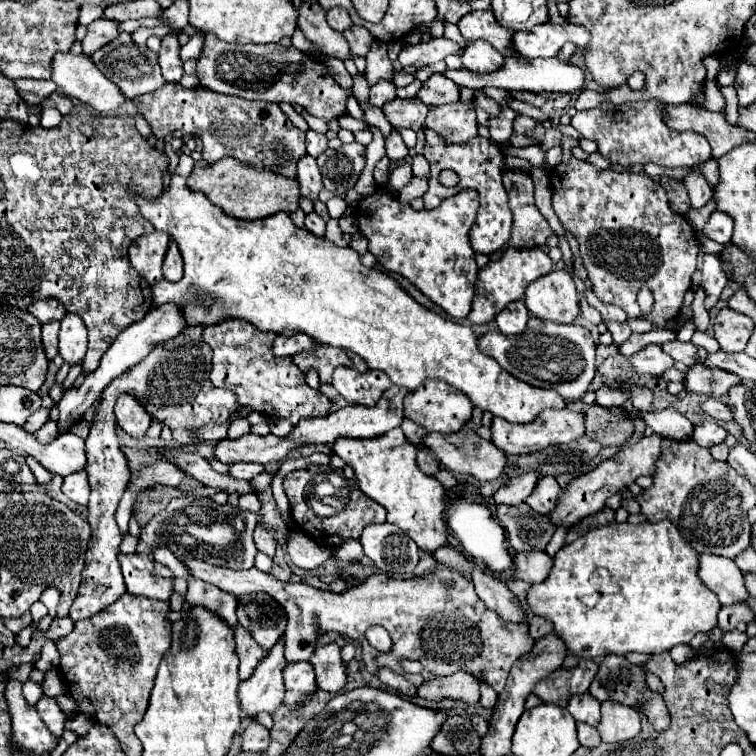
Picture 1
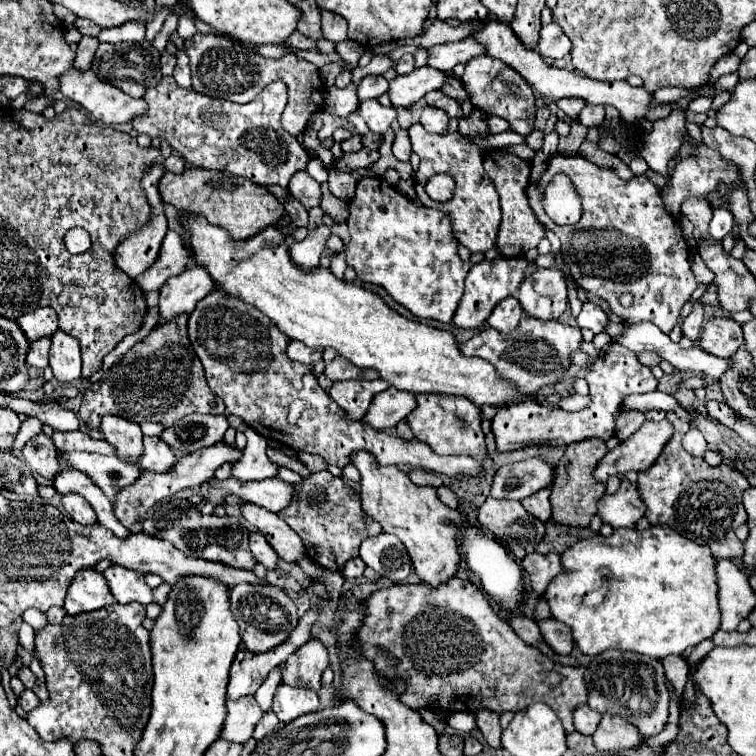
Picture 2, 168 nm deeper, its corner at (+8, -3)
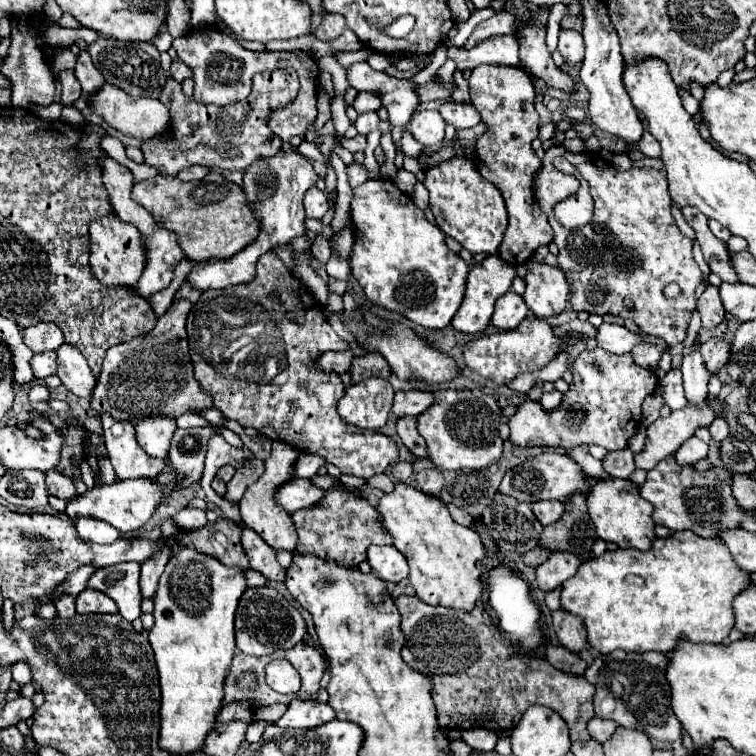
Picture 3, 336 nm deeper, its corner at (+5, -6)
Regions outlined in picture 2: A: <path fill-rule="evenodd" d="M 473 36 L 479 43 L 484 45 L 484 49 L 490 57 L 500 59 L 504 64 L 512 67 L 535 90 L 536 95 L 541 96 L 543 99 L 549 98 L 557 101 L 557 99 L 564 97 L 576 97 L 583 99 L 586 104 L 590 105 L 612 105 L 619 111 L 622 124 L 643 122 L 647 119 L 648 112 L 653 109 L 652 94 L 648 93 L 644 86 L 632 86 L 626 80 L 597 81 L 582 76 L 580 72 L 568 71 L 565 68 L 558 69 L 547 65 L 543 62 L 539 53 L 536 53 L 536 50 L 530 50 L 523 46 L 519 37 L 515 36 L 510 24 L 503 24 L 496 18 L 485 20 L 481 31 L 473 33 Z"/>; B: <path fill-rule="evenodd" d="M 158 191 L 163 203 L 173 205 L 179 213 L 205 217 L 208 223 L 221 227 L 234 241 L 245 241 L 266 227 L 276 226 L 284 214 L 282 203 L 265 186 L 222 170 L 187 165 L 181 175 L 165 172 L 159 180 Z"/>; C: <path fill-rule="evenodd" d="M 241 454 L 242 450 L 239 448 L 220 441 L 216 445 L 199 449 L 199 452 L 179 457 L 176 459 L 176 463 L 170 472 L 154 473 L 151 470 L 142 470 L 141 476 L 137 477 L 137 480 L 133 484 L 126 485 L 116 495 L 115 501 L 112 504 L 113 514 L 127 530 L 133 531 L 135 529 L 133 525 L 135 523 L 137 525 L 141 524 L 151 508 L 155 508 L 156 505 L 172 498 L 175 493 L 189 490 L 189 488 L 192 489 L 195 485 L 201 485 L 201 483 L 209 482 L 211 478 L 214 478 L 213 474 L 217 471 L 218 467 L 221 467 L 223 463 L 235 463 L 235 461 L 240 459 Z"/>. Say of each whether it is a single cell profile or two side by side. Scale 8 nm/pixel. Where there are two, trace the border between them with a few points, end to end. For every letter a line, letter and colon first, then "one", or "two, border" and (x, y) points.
A: one
B: one
C: one

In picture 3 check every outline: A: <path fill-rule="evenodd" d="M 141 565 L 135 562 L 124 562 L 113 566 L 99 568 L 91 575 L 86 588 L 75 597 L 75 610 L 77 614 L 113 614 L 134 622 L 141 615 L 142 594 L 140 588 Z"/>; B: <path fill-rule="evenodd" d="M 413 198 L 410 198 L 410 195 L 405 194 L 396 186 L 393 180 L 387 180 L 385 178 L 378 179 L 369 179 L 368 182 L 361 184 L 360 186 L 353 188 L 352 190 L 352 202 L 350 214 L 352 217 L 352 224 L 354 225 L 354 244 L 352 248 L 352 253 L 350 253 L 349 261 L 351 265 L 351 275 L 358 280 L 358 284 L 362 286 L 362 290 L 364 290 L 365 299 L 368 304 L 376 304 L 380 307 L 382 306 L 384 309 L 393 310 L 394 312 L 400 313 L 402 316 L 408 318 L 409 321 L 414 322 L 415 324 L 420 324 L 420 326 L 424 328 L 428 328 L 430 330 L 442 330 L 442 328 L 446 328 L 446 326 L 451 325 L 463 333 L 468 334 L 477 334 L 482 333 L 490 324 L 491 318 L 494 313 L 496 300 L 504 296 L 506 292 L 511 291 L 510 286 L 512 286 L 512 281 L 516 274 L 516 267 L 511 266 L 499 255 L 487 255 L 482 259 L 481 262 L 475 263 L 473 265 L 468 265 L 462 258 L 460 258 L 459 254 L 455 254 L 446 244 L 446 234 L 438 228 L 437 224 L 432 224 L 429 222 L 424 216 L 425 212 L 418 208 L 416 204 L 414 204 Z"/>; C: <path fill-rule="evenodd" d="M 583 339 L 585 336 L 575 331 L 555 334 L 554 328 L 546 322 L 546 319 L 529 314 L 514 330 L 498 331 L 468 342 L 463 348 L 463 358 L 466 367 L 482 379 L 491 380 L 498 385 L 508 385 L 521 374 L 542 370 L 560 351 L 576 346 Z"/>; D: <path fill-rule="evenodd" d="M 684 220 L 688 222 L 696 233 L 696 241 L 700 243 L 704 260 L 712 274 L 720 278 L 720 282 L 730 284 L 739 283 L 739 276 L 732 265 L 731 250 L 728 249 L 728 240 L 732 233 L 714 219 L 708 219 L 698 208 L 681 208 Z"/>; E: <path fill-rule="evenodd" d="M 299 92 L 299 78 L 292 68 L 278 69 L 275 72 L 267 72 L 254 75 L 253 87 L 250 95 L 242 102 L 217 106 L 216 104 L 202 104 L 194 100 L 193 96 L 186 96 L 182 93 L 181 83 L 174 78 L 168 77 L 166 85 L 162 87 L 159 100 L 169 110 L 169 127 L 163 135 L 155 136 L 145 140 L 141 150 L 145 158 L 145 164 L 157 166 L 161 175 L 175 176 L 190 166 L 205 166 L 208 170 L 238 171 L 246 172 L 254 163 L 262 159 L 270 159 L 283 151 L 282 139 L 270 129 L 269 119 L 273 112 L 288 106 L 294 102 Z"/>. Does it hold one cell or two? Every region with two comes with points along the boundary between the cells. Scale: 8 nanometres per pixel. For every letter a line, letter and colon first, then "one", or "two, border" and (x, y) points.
A: two, border (86, 588), (103, 591), (113, 601), (119, 612)
B: two, border (471, 266), (467, 271), (463, 300), (455, 312), (451, 324)
C: one
D: two, border (709, 219), (707, 225), (711, 232), (718, 239), (722, 239), (725, 242)
E: one

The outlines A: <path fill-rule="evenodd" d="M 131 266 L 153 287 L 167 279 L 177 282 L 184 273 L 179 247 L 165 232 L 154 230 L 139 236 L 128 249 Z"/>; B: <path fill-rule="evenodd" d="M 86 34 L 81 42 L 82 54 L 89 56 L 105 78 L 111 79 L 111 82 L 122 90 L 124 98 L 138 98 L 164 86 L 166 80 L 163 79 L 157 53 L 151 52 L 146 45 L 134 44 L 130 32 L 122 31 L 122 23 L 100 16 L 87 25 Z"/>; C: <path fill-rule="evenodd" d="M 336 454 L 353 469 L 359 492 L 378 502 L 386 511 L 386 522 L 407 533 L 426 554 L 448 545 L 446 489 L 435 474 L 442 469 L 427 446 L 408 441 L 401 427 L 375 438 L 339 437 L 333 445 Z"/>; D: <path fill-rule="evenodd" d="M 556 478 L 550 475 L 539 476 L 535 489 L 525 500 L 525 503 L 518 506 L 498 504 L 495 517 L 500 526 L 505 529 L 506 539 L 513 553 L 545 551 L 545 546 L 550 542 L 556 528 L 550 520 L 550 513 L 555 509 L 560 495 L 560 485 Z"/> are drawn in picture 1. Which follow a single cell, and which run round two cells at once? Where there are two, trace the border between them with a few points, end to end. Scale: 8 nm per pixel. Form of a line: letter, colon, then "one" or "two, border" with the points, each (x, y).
A: two, border (170, 239), (161, 265), (164, 278)
B: two, border (121, 30), (111, 41), (99, 47), (90, 57)
C: two, border (419, 446), (415, 455), (418, 467), (425, 473), (434, 475)
D: two, border (524, 503), (535, 511), (548, 516)

